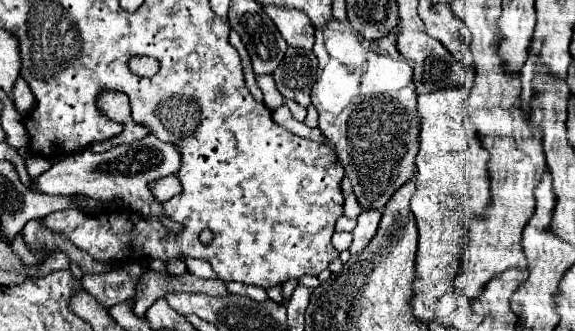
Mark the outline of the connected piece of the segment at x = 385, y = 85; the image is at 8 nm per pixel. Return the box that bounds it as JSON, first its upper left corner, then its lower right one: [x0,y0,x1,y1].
[312,19,418,209]

